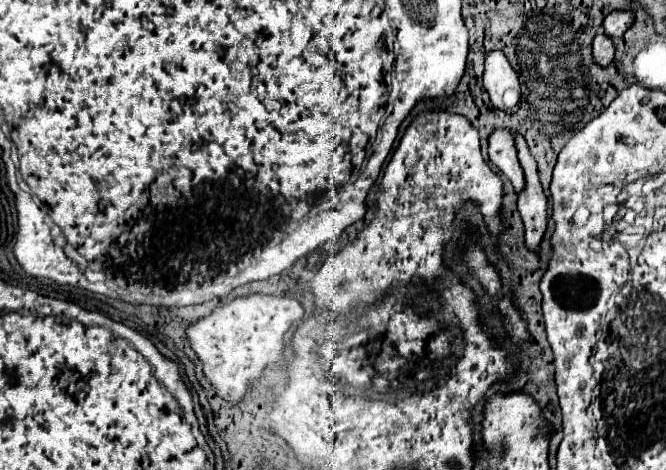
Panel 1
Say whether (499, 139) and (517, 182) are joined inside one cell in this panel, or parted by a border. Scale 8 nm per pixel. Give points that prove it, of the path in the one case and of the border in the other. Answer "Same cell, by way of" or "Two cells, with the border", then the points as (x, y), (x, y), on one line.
Same cell, by way of (506, 152)

